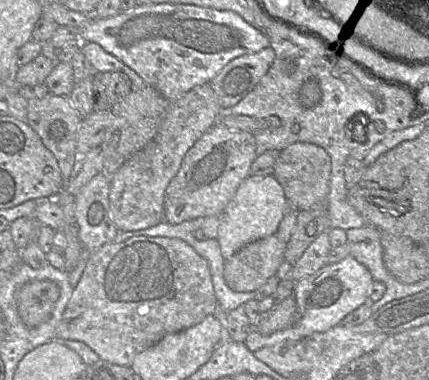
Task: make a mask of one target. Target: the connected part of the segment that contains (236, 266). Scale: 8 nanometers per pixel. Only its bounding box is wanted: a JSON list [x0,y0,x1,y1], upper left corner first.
[224,235,285,292]

